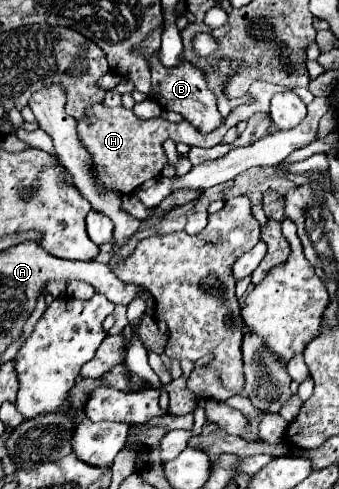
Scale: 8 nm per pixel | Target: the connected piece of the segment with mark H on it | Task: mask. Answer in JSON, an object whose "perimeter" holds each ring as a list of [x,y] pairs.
{"perimeter":[[[264,81],[252,83],[248,89],[250,101],[236,107],[226,117],[226,123],[218,131],[212,131],[210,135],[202,135],[200,131],[194,131],[194,127],[190,127],[190,123],[186,123],[186,121],[170,123],[162,117],[142,121],[132,111],[128,111],[124,107],[104,107],[102,103],[96,103],[90,109],[86,109],[86,117],[78,121],[78,139],[82,141],[86,151],[90,153],[90,165],[96,171],[96,183],[102,183],[102,187],[106,191],[116,191],[116,193],[128,195],[128,193],[134,193],[144,181],[156,179],[160,175],[160,171],[163,170],[168,161],[162,147],[162,143],[168,137],[182,141],[182,143],[190,143],[190,145],[196,143],[198,147],[214,147],[222,141],[226,131],[230,127],[234,127],[238,121],[248,121],[248,117],[252,113],[268,111],[270,99],[278,91],[288,91],[288,89],[276,87],[276,85],[264,83]]]}

